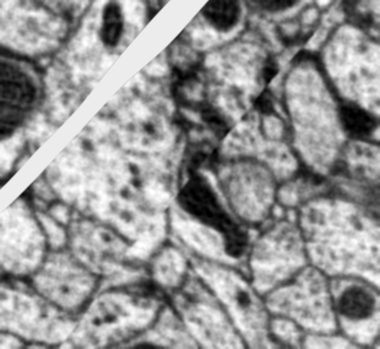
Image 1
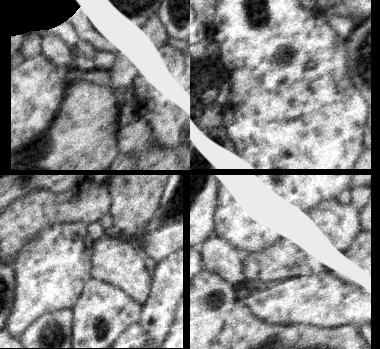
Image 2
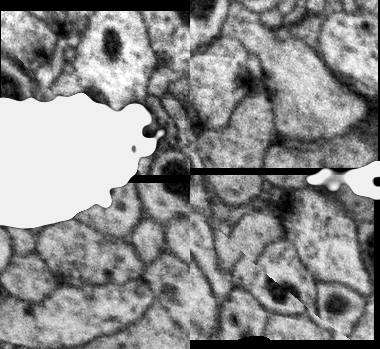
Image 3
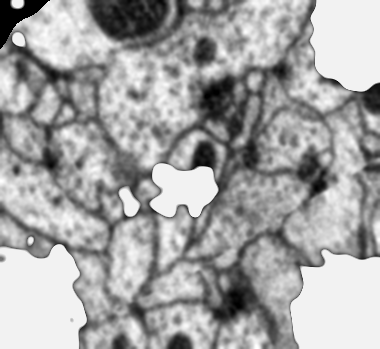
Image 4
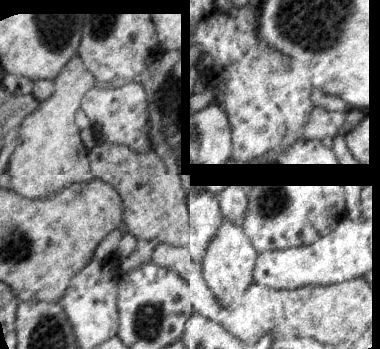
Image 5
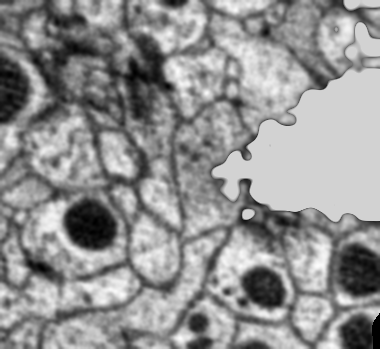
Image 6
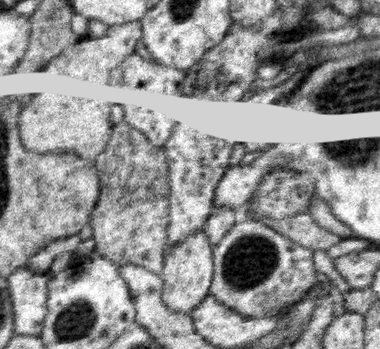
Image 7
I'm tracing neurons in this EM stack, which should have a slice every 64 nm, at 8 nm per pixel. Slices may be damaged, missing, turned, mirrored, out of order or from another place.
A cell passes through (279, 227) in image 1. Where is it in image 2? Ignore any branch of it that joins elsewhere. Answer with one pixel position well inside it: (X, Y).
(117, 262)

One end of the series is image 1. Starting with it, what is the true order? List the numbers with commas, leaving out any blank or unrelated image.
1, 2, 3, 4, 5, 6, 7

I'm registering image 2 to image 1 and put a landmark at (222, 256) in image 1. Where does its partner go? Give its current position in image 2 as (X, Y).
(166, 257)

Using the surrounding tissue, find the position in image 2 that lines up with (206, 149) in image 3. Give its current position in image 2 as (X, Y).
(186, 161)

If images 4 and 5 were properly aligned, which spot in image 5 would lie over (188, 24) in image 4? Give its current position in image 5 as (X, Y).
(255, 17)

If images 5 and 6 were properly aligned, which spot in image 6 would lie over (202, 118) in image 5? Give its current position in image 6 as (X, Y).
(129, 142)

